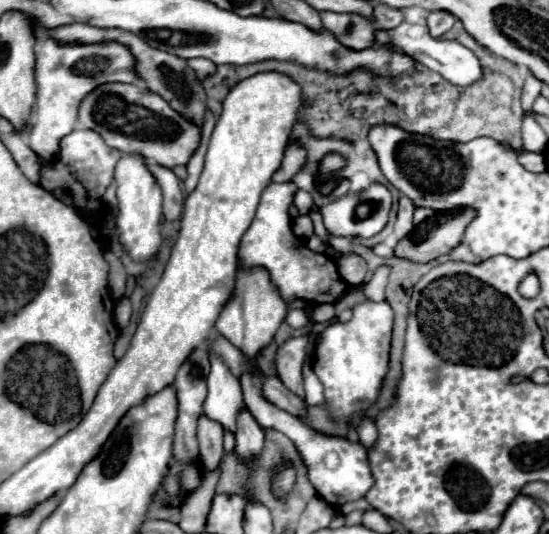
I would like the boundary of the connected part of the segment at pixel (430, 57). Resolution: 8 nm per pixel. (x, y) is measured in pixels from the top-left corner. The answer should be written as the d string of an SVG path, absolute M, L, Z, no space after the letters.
M424 18L414 22L414 24L404 20L400 26L396 26L392 30L386 30L386 32L388 32L392 44L400 46L402 50L406 50L406 54L414 56L420 64L424 64L426 68L438 72L442 78L446 78L454 86L470 86L470 84L476 84L476 82L480 82L484 78L484 72L482 72L482 66L480 66L478 58L464 44L460 44L456 40L432 38Z

